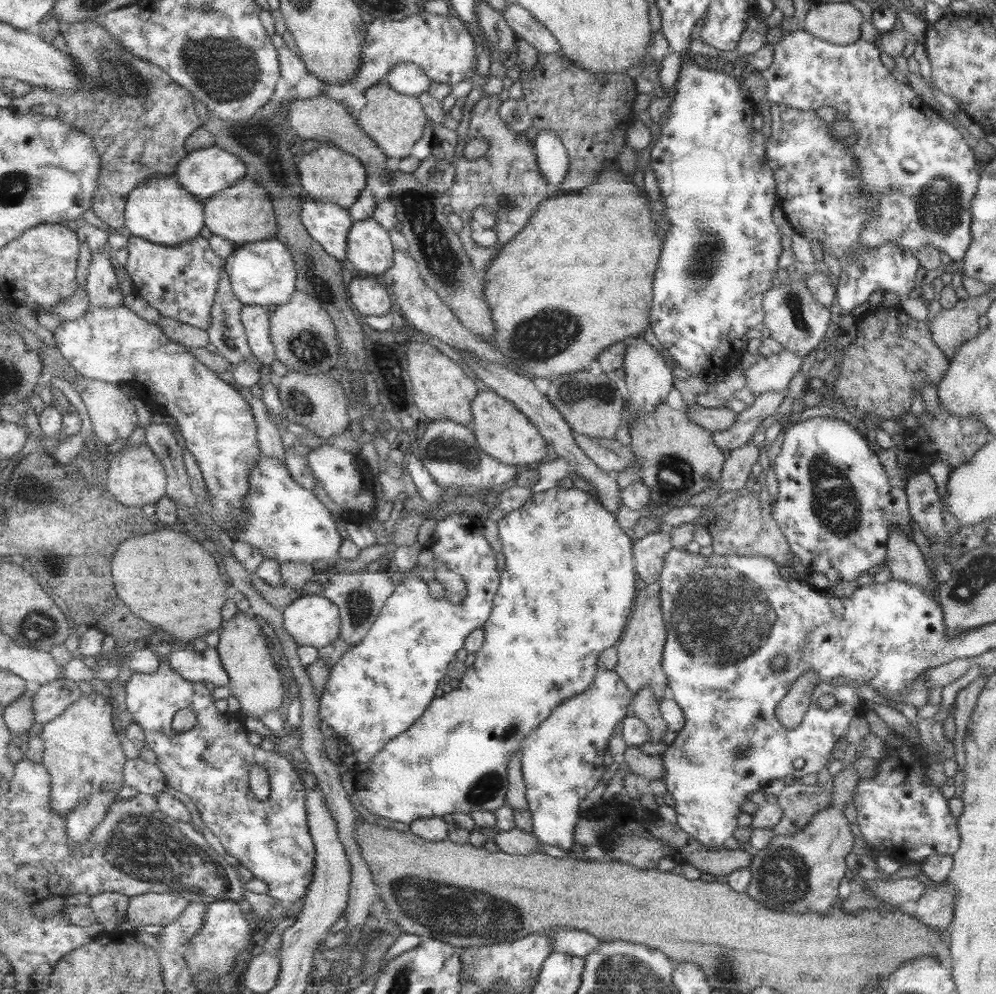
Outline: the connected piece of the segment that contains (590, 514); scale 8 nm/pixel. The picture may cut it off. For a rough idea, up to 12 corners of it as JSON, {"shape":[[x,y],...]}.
{"shape":[[558,485],[499,521],[486,644],[366,763],[372,814],[507,804],[637,605],[636,539]]}

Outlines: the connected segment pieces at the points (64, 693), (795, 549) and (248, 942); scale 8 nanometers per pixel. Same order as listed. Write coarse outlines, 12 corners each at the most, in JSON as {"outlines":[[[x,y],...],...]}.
{"outlines":[[[78,681],[36,686],[36,722],[61,717],[83,696]],[[842,418],[791,425],[772,517],[832,589],[882,566],[905,489]],[[210,904],[204,930],[183,949],[194,978],[231,973],[252,947],[246,905]]]}

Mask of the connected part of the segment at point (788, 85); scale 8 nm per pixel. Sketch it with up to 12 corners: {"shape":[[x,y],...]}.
{"shape":[[784,35],[770,103],[852,121],[885,240],[962,261],[980,174],[878,40]]}

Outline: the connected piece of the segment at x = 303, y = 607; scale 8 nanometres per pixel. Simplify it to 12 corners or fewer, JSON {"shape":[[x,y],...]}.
{"shape":[[306,595],[283,610],[299,645],[341,637],[341,607]]}

